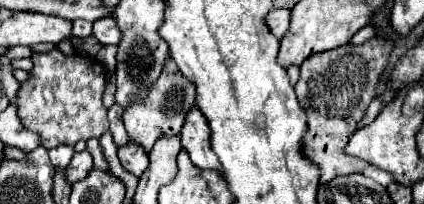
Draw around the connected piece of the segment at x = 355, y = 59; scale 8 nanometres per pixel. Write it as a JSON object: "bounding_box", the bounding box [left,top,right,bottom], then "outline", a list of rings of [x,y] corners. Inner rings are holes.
{"bounding_box":[296,37,396,183],"outline":[[[372,37],[370,41],[366,41],[362,45],[342,45],[330,53],[314,53],[314,57],[308,57],[306,61],[302,61],[300,79],[296,83],[296,97],[298,97],[300,107],[308,115],[308,131],[304,137],[304,151],[316,165],[320,165],[320,171],[322,171],[320,183],[328,183],[330,179],[334,179],[338,175],[362,173],[370,165],[368,161],[362,161],[358,157],[348,155],[344,149],[346,149],[350,137],[358,131],[358,123],[366,115],[366,109],[376,95],[380,75],[388,65],[388,59],[392,55],[394,45],[396,43],[388,37]]]}

